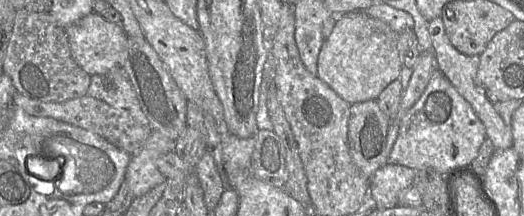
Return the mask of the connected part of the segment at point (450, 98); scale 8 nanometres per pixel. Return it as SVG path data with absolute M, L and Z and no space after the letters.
M436 69L421 97L400 121L398 136L388 163L415 170L433 168L444 174L455 166L472 162L486 138L485 127L471 105L444 74Z

